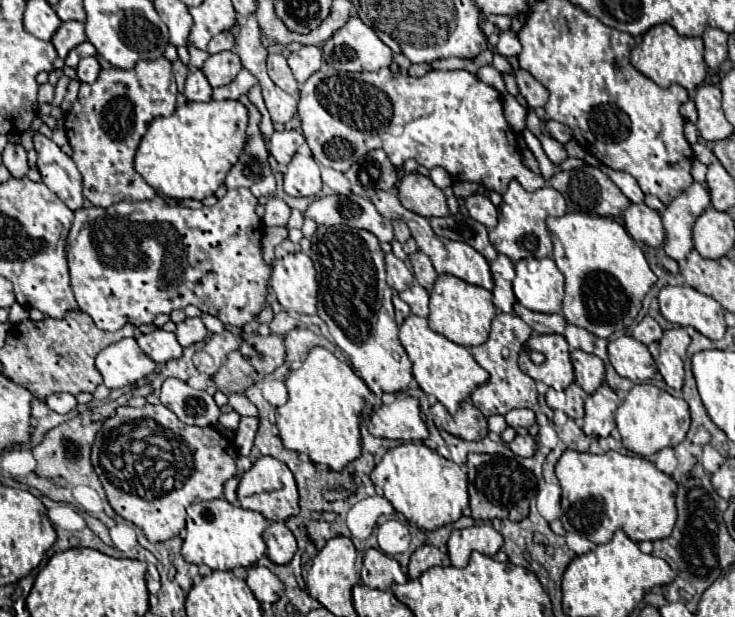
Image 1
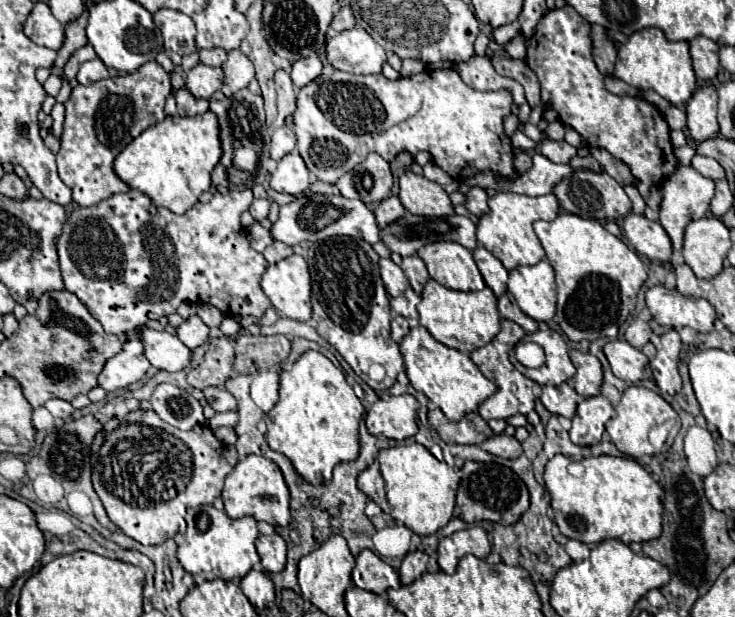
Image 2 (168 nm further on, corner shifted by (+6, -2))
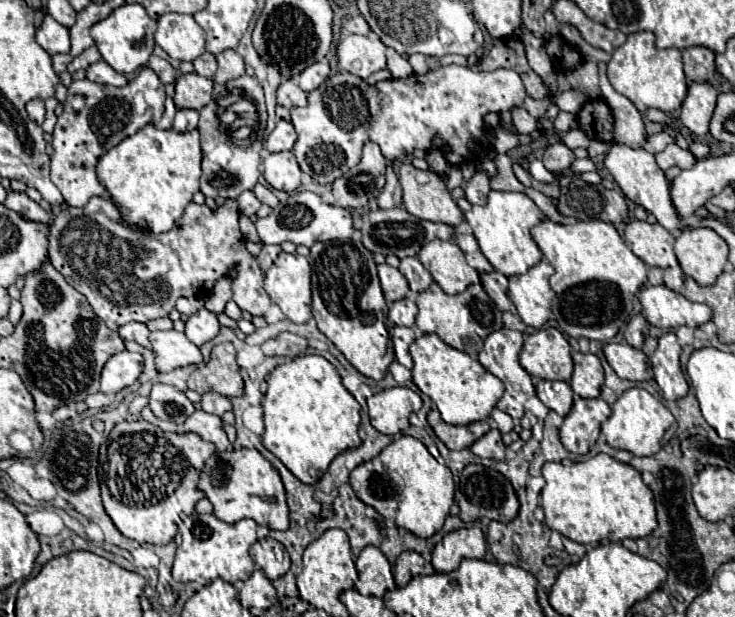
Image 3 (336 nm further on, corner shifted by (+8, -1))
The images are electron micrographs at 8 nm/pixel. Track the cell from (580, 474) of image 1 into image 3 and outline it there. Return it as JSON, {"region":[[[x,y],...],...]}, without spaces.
{"region":[[[598,453],[596,457],[572,465],[546,463],[542,467],[546,487],[542,489],[542,509],[546,525],[560,535],[588,545],[602,539],[640,539],[648,537],[656,527],[656,505],[650,487],[642,481],[640,471],[632,465],[618,463],[610,455]]]}

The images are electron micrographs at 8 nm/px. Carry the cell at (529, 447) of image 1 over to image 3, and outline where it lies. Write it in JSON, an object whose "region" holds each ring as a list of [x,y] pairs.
{"region":[[[492,427],[484,437],[480,437],[472,447],[470,451],[478,457],[488,457],[488,459],[498,459],[502,461],[506,457],[506,445],[502,441],[502,435],[498,433],[496,427]]]}

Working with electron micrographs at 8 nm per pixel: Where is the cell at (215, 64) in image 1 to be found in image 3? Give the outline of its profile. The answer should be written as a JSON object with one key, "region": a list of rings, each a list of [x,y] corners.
{"region":[[[184,73],[176,81],[176,95],[174,103],[176,107],[190,107],[190,109],[202,109],[212,99],[214,81],[208,77],[202,77],[198,73]]]}

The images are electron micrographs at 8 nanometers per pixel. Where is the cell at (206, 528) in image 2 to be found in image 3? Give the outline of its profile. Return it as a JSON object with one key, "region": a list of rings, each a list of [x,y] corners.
{"region":[[[192,513],[184,519],[180,525],[180,535],[182,543],[176,551],[176,559],[172,565],[172,577],[176,581],[196,581],[202,585],[212,583],[216,577],[236,583],[236,581],[246,581],[250,573],[254,571],[254,561],[248,555],[248,549],[256,541],[256,521],[252,519],[240,519],[236,523],[226,523],[220,521],[216,515],[206,513]]]}

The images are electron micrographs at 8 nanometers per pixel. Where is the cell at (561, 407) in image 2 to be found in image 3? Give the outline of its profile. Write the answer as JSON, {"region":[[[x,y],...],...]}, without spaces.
{"region":[[[538,381],[536,383],[536,395],[540,401],[556,411],[560,417],[566,417],[568,411],[572,409],[572,389],[564,381]]]}

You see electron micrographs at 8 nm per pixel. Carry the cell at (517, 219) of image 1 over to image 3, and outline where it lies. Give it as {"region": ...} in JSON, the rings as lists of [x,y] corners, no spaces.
{"region":[[[492,191],[484,207],[474,205],[468,213],[464,213],[464,219],[470,223],[484,257],[492,263],[492,267],[498,273],[506,277],[526,273],[532,265],[542,261],[542,251],[530,237],[530,227],[540,223],[544,217],[546,215],[528,195],[504,193],[504,191]]]}

